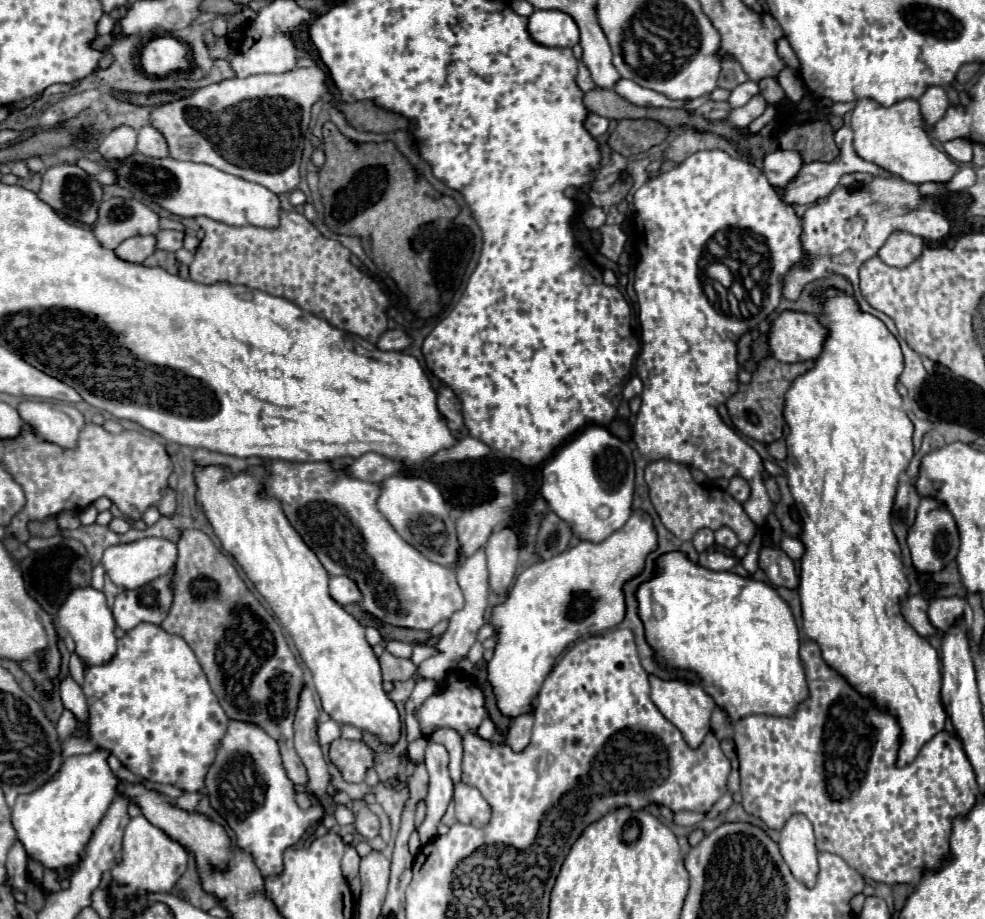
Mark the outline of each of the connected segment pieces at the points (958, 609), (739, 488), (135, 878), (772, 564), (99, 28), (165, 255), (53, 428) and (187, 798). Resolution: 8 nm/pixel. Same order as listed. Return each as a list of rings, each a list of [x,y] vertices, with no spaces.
[[[960,596],[934,598],[930,602],[930,608],[928,608],[928,618],[938,630],[946,632],[948,628],[958,624],[958,620],[964,614],[964,608],[966,608],[966,600]]]
[[[736,476],[736,478],[730,480],[726,492],[728,492],[734,500],[744,502],[744,500],[748,500],[748,496],[750,496],[750,486],[748,486],[748,482],[746,482],[744,478],[738,478],[738,476]]]
[[[142,814],[132,818],[124,832],[122,860],[112,868],[112,880],[106,888],[106,900],[128,900],[130,896],[144,896],[150,892],[170,892],[176,880],[184,874],[188,864],[188,852],[168,838],[162,830],[152,826]]]
[[[762,548],[760,550],[760,568],[766,572],[772,586],[786,586],[786,588],[798,586],[794,562],[780,548]]]
[[[104,14],[100,18],[100,22],[96,24],[96,34],[100,38],[100,48],[106,48],[112,44],[112,38],[110,38],[110,32],[114,30],[114,18],[110,18],[108,14]]]
[[[156,250],[150,258],[144,260],[146,266],[160,266],[172,274],[178,274],[178,262],[176,262],[176,256],[174,252],[162,252],[162,250]]]
[[[28,400],[18,406],[18,412],[44,440],[60,444],[62,448],[76,448],[80,430],[86,424],[84,416],[70,404]]]
[[[184,792],[184,796],[182,796],[182,798],[178,798],[174,804],[176,804],[176,806],[180,806],[180,808],[184,808],[184,810],[194,810],[194,808],[196,808],[196,804],[198,804],[198,800],[200,800],[200,794],[198,794],[198,792],[196,792],[196,794]]]

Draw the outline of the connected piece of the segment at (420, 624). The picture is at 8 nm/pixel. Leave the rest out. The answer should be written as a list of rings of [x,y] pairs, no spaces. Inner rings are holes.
[[[270,460],[266,462],[266,468],[270,472],[270,476],[264,480],[266,494],[282,502],[282,508],[290,524],[312,548],[312,552],[318,556],[318,560],[322,562],[322,566],[330,576],[348,576],[356,582],[356,586],[362,592],[362,610],[366,614],[372,614],[380,622],[392,626],[412,630],[432,630],[440,620],[450,618],[452,612],[464,606],[464,594],[456,584],[454,570],[424,558],[392,528],[392,524],[376,508],[376,500],[380,496],[378,484],[344,476],[338,470],[332,470],[330,462],[290,464],[282,460]]]

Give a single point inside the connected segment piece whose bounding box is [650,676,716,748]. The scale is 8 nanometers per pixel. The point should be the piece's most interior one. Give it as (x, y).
(685, 705)

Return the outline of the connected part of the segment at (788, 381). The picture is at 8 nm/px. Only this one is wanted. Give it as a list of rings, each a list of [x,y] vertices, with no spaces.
[[[772,356],[764,358],[760,362],[756,374],[752,376],[750,384],[740,384],[740,390],[726,402],[732,424],[744,436],[754,438],[764,444],[770,444],[770,442],[782,438],[782,432],[784,432],[784,392],[788,392],[788,388],[792,386],[792,380],[796,380],[796,376],[802,376],[804,372],[808,372],[808,368],[812,368],[812,364],[814,364],[814,360],[784,364]]]

